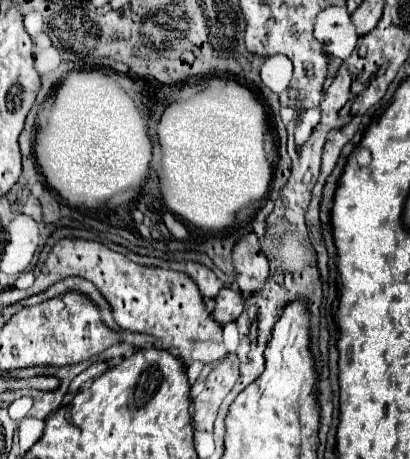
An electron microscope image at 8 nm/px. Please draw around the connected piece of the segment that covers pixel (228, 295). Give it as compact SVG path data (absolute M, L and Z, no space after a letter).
M224 287L220 289L218 297L216 297L216 309L214 309L214 319L220 325L226 325L230 321L236 321L238 315L244 311L244 299L242 295L232 289L232 287Z

